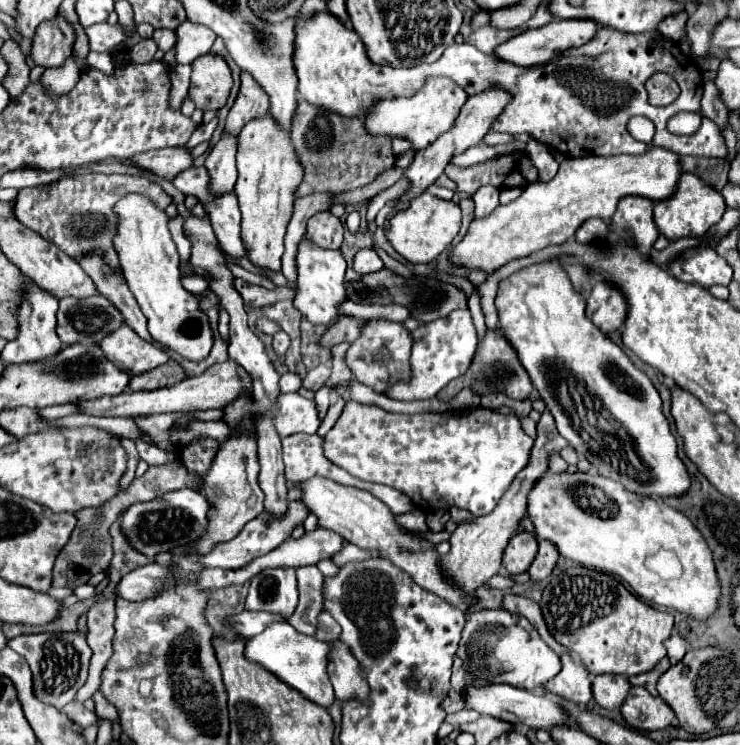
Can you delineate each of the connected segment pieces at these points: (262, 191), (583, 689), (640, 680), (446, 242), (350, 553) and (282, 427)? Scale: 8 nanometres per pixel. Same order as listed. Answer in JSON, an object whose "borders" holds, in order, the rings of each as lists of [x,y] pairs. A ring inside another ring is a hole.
{"borders":[[[[271,113],[251,119],[239,133],[237,171],[239,177],[233,191],[239,197],[243,213],[241,229],[243,241],[247,241],[247,257],[255,267],[281,271],[281,255],[285,251],[283,237],[291,219],[295,189],[299,187],[299,181],[303,181],[303,167],[299,165],[299,157],[295,157],[289,133],[271,117]]],[[[569,653],[561,655],[561,663],[563,669],[551,681],[547,681],[545,689],[577,705],[587,705],[591,701],[591,681],[587,669]]],[[[665,657],[665,659],[661,659],[651,671],[647,671],[647,673],[643,673],[643,675],[635,675],[635,677],[631,677],[629,681],[631,681],[631,685],[645,687],[651,695],[657,695],[657,681],[659,681],[659,677],[661,677],[669,667],[671,667],[671,663],[669,663],[669,659]]],[[[423,193],[421,197],[411,201],[411,209],[397,213],[391,219],[391,229],[387,233],[387,239],[393,245],[393,249],[407,261],[429,263],[451,247],[455,235],[459,233],[459,227],[461,227],[461,209],[457,203],[443,201],[439,197]]],[[[345,543],[343,549],[339,553],[335,553],[335,557],[331,557],[331,561],[339,567],[349,561],[365,561],[365,559],[369,559],[369,553],[363,553],[363,549],[359,549],[357,545],[351,545],[351,543]]],[[[299,393],[279,395],[279,413],[275,427],[281,437],[295,433],[315,433],[319,427],[315,401],[303,399]]]]}

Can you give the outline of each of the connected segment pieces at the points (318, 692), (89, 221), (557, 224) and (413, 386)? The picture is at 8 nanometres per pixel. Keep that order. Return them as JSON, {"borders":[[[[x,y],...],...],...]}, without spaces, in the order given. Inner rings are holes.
{"borders":[[[[283,621],[283,623],[271,623],[271,625],[267,625],[267,629],[263,633],[251,637],[245,647],[245,657],[253,663],[263,665],[271,673],[275,673],[281,681],[285,681],[293,689],[301,691],[313,703],[331,707],[335,701],[335,695],[333,695],[333,687],[331,687],[329,675],[327,675],[329,651],[331,651],[329,643],[303,635],[303,633],[295,631],[287,621]]],[[[113,175],[113,177],[63,177],[49,185],[21,189],[15,203],[15,217],[47,241],[53,241],[71,257],[81,257],[87,251],[105,251],[107,263],[119,267],[119,257],[113,249],[113,237],[117,233],[117,217],[111,211],[113,203],[127,193],[149,195],[159,205],[169,205],[171,197],[160,185],[140,176]]],[[[653,147],[643,155],[615,157],[567,157],[559,173],[549,183],[531,183],[523,195],[509,205],[499,205],[491,215],[473,219],[461,243],[451,247],[449,263],[469,269],[493,273],[513,259],[527,257],[549,245],[563,245],[573,239],[577,227],[589,219],[613,217],[617,201],[627,195],[641,195],[661,201],[673,195],[681,177],[679,159],[675,153]]],[[[459,309],[449,313],[443,319],[437,319],[433,323],[427,323],[413,331],[413,353],[411,353],[411,373],[413,379],[409,383],[397,383],[387,397],[401,399],[401,401],[415,401],[415,399],[431,399],[435,397],[449,381],[457,379],[467,371],[467,365],[471,365],[471,357],[475,357],[477,349],[477,331],[471,319],[469,309]]]]}

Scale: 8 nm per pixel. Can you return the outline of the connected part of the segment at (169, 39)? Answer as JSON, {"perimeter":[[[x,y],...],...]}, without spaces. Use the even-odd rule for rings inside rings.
{"perimeter":[[[157,29],[155,31],[155,35],[153,35],[153,39],[155,39],[155,43],[159,45],[159,47],[173,47],[173,31],[171,29]]]}

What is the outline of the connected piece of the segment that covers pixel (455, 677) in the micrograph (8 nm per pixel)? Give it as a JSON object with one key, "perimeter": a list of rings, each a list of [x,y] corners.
{"perimeter":[[[453,657],[453,675],[451,675],[451,687],[457,695],[461,695],[461,689],[465,689],[465,679],[463,679],[463,663],[459,657]]]}

